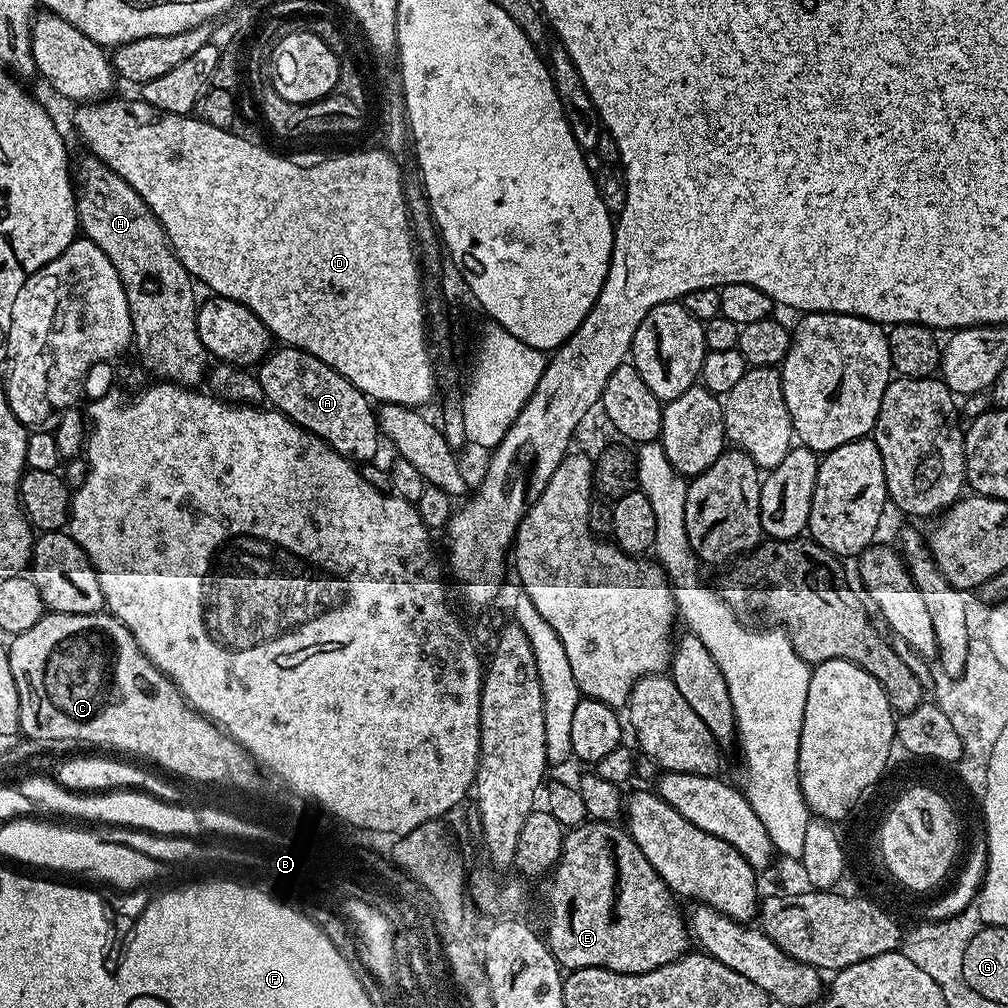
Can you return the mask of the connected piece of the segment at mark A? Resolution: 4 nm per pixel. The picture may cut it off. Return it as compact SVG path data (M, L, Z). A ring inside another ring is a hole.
M287 346L278 348L269 351L258 365L258 379L265 401L298 426L325 440L334 451L348 460L371 462L382 435L368 397L342 378L342 374L309 352Z

